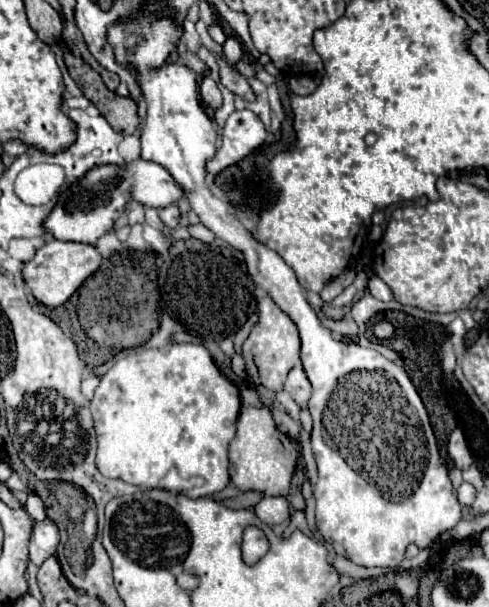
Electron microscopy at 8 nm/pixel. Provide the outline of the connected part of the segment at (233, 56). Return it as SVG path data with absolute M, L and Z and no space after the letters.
M227 38L227 40L229 42L225 42L223 52L225 52L225 56L227 56L227 60L231 64L237 64L241 60L241 46L239 46L239 42L235 38Z

